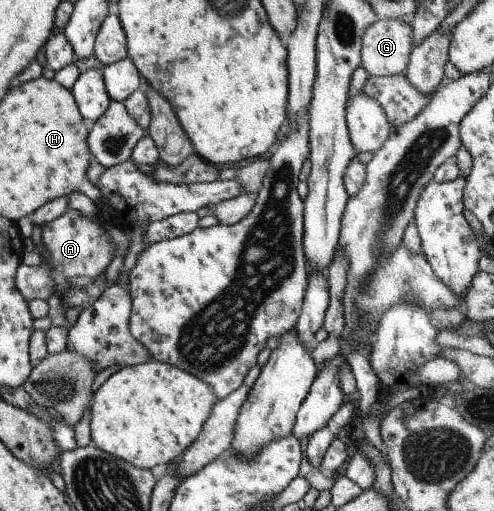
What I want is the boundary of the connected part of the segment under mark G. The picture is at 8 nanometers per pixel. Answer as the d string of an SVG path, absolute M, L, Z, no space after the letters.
M379 19L361 37L360 64L369 76L403 73L413 48L412 25L397 19Z

